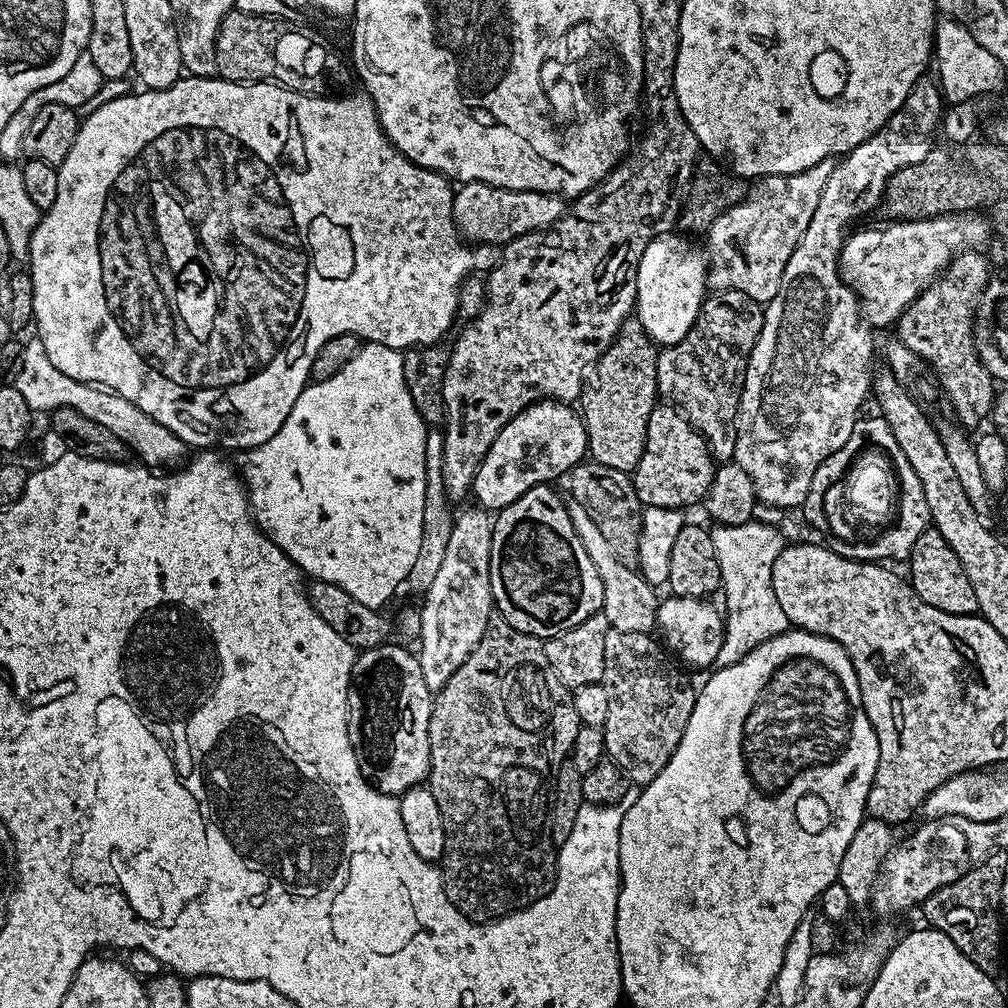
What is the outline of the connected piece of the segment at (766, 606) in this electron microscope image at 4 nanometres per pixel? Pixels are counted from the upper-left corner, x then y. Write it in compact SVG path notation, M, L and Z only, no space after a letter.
M753 518L738 526L716 524L711 529L724 592L724 641L716 658L716 668L729 668L734 662L742 662L750 650L767 644L770 638L784 635L790 628L786 613L778 606L778 598L774 598L772 585L772 567L786 540L780 537L778 529L758 521Z

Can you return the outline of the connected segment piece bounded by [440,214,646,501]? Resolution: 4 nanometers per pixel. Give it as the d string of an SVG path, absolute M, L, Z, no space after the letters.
M571 214L549 228L522 234L503 245L495 266L487 273L488 280L486 276L488 301L461 330L456 345L451 345L452 357L444 375L446 423L442 428L444 465L440 468L440 480L450 499L469 499L474 474L482 458L486 458L486 450L490 450L494 438L498 438L510 418L537 400L579 401L586 373L633 315L636 299L632 296L632 283L636 281L638 262L643 254L640 248L646 250L640 236L608 236L608 232L587 228L586 222Z

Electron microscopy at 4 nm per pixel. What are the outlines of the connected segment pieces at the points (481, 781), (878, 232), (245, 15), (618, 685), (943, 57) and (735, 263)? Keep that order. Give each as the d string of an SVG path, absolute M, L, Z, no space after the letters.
M493 614L488 619L486 630L474 646L470 658L450 674L450 682L446 682L435 693L432 713L430 714L430 770L426 787L434 794L438 802L438 810L442 810L442 826L446 830L446 846L442 861L442 875L446 898L468 920L477 924L487 924L509 916L512 912L521 912L528 908L528 900L536 900L544 888L548 888L548 880L552 880L552 872L556 868L556 859L552 857L552 848L548 848L548 796L552 796L552 772L556 772L556 764L560 764L560 756L564 756L564 748L574 746L574 738L578 738L581 723L574 710L572 692L554 674L550 666L550 658L546 658L544 640L539 636L531 636L522 630L514 630L504 617Z
M958 216L887 224L884 228L853 231L845 239L838 258L840 277L857 294L861 317L874 328L895 325L905 309L947 268L953 255L983 249L984 241L990 238L989 230L974 228Z
M233 10L222 18L216 35L216 76L233 80L235 84L268 82L281 68L277 59L277 45L282 33L281 21L274 16L259 16L253 12Z
M609 628L606 634L606 666L602 683L610 698L610 714L606 714L603 726L604 750L607 759L616 763L628 780L637 786L649 784L664 769L666 762L670 762L678 742L682 742L686 722L690 722L697 694L691 682L672 665L673 657L665 651L661 641L652 638L647 632L623 632L613 628Z
M944 18L936 25L934 33L934 72L938 77L940 91L949 105L960 106L968 98L994 93L1000 84L1002 69L998 58L990 54L969 34L963 23Z
M815 165L810 170L802 170L793 176L766 176L755 181L750 191L734 206L730 206L706 233L706 252L714 252L714 268L730 270L732 274L714 274L720 276L720 285L715 291L738 290L746 294L757 304L764 306L780 292L782 274L786 270L786 262L790 262L790 254L806 234L806 226L810 226L810 218L814 218L814 209L818 207L818 198L822 198L822 190L826 190L826 182L830 173L820 172Z

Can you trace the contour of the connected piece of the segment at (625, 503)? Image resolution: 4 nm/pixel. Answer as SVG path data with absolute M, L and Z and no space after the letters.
M586 460L569 472L568 482L569 495L576 498L585 507L586 514L597 523L598 530L604 535L622 566L637 569L640 564L638 538L641 537L641 514L644 505L634 490L629 473L602 466L593 460Z

